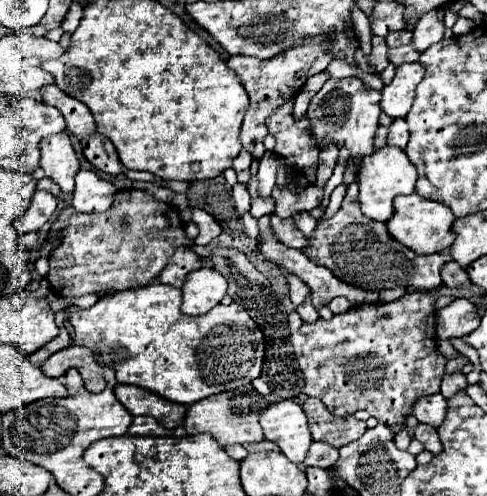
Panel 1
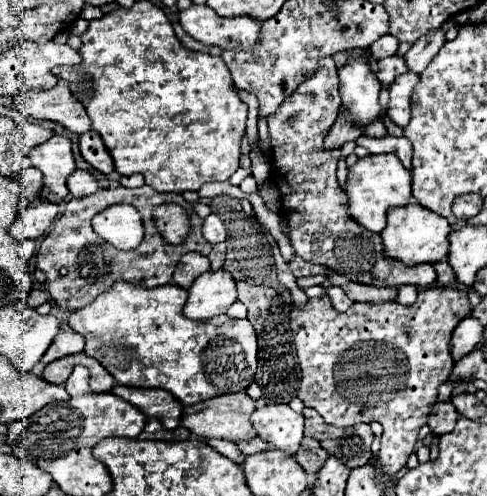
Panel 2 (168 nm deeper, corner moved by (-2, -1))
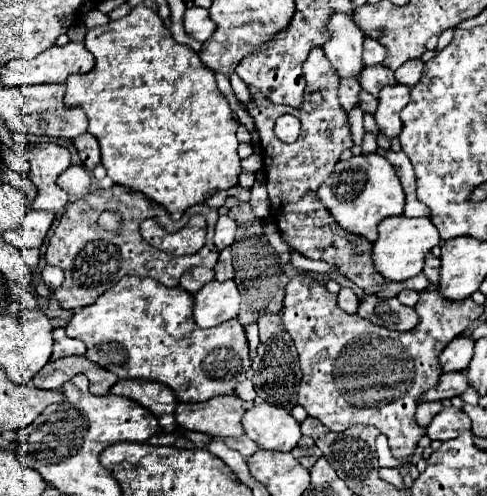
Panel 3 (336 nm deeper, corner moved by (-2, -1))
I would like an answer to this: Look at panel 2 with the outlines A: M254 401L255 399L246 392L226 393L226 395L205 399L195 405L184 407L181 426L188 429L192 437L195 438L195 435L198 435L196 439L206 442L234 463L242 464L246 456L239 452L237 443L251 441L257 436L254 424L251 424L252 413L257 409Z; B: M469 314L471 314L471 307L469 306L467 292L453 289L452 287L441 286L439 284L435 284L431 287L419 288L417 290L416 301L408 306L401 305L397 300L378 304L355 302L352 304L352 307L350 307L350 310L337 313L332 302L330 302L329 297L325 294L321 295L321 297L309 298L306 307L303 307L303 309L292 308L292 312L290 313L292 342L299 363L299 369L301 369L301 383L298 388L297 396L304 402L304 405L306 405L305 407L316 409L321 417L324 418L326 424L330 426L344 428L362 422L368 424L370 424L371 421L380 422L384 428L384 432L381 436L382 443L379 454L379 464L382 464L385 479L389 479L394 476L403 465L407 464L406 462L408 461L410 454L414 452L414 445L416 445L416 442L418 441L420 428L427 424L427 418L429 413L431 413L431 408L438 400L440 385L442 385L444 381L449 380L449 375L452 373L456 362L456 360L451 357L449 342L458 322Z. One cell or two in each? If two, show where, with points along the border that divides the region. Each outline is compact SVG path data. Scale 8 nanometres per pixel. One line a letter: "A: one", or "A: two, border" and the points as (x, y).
A: two, border (200, 439), (203, 437), (213, 437), (236, 443)
B: one

